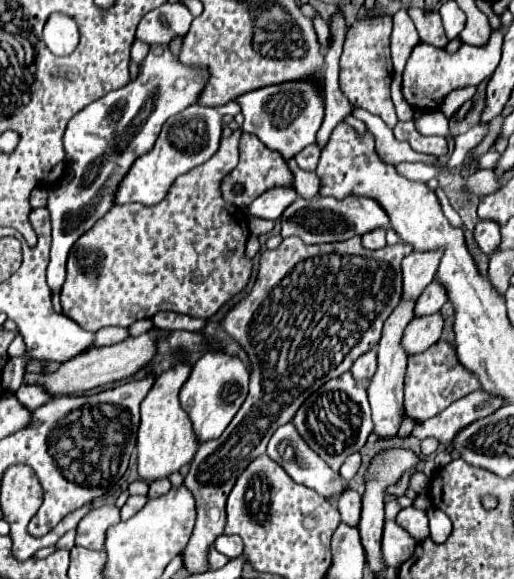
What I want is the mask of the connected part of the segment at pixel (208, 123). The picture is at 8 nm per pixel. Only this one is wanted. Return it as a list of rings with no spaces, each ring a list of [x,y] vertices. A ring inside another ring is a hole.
[[[231,101],[221,107],[193,105],[177,113],[175,117],[167,119],[155,147],[133,163],[133,167],[129,169],[129,175],[125,175],[125,179],[121,181],[121,187],[117,187],[117,195],[113,203],[115,205],[125,205],[125,203],[157,205],[159,201],[163,201],[169,187],[179,175],[191,171],[193,167],[205,163],[207,159],[215,155],[215,151],[219,149],[219,141],[221,141],[223,115],[235,115],[235,113],[239,113],[239,105]]]

